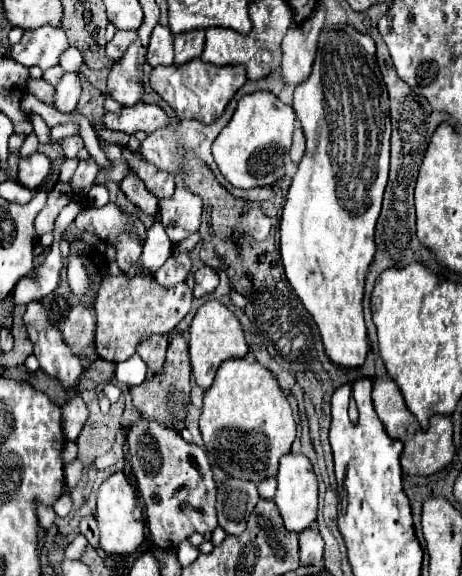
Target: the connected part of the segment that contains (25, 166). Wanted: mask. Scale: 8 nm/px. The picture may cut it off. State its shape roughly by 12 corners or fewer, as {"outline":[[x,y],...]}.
{"outline":[[35,152],[19,160],[19,182],[37,190],[49,176],[51,160]]}

